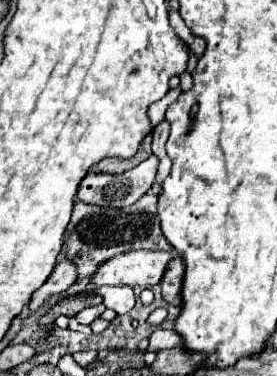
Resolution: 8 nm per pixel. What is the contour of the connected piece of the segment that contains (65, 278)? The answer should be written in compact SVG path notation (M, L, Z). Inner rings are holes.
M61 255L53 273L49 275L49 279L41 285L41 289L37 289L31 297L31 313L35 313L45 301L49 301L49 297L53 295L61 295L65 293L77 279L77 269L75 265L65 257Z

